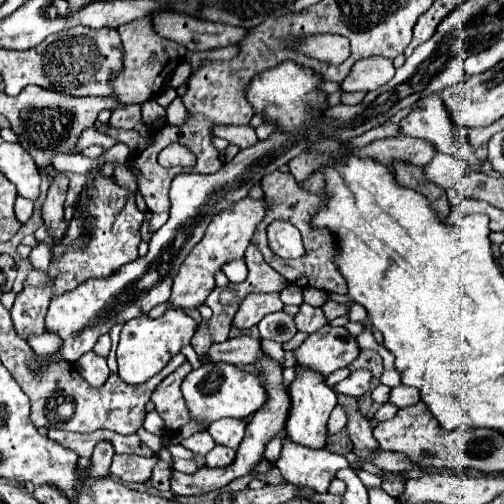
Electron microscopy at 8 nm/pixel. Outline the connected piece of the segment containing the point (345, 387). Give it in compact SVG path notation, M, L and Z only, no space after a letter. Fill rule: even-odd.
M356 369L344 381L340 381L334 389L336 389L336 393L362 397L368 391L368 387L370 387L370 379L372 379L370 369Z

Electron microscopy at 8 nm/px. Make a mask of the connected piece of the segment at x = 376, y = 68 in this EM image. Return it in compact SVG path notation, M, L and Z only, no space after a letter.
M368 57L354 63L348 76L341 83L340 89L345 92L374 91L388 83L394 77L394 65L384 57Z

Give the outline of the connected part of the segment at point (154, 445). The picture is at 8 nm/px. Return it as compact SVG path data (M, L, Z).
M143 427L137 431L138 436L142 442L148 446L154 453L158 453L162 447L161 438L148 433Z

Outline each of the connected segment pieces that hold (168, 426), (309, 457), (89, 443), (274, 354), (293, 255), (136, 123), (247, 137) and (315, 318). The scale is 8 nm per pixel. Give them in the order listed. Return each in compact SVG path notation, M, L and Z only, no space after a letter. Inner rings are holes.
M186 361L174 373L170 373L152 393L152 403L154 403L156 411L158 411L158 415L164 419L166 433L178 433L190 421L184 397L180 393L180 383L184 381L184 377L190 371L192 371L192 367Z
M282 437L282 453L278 469L288 483L312 487L316 493L328 491L334 473L346 467L346 457L330 453L328 449L308 449Z
M48 429L48 437L58 441L64 447L76 451L80 457L92 457L92 447L96 441L102 439L102 431L72 433L72 431L62 431L62 429Z
M261 340L262 349L268 355L269 357L272 357L272 359L276 359L280 365L282 365L282 368L284 368L284 350L282 348L282 345L280 343L277 343L272 340Z
M272 221L266 229L270 249L282 259L300 259L304 257L304 243L300 231L288 221Z
M122 105L116 111L112 111L110 121L106 127L116 127L116 129L138 129L142 125L140 117L140 105Z
M216 125L212 129L212 133L216 137L226 139L232 145L238 145L240 149L246 149L246 147L252 147L252 145L258 143L258 137L256 137L256 133L254 133L254 129L250 125L242 125L242 127L236 127L236 125Z
M302 303L298 315L294 317L294 321L296 321L296 327L300 331L314 333L316 329L320 329L326 323L326 317L324 317L324 313L322 313L320 307L312 307L308 303Z

